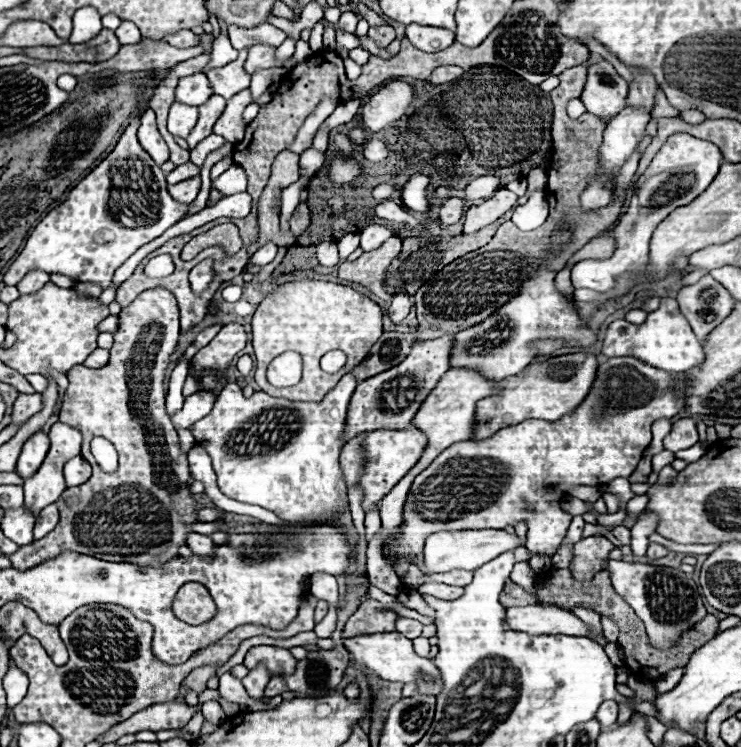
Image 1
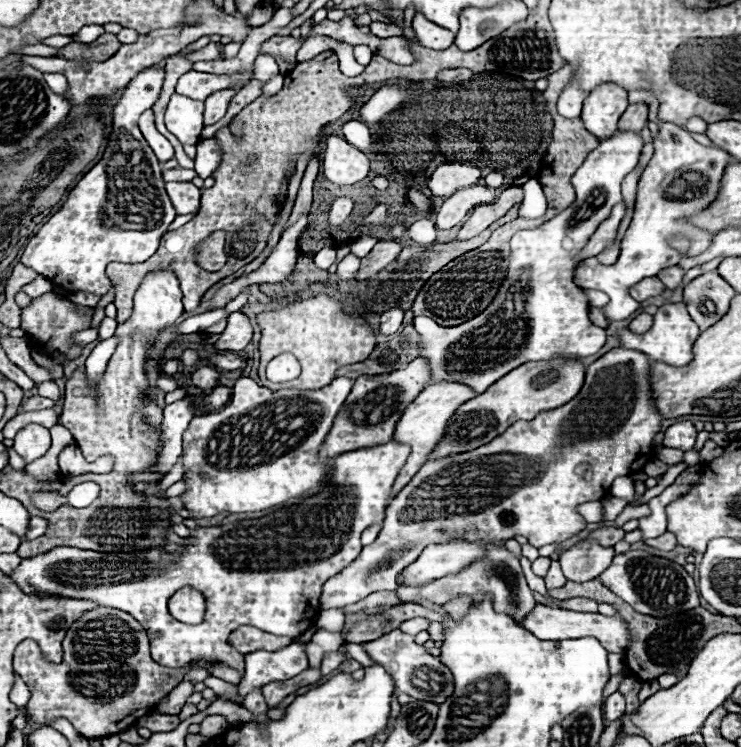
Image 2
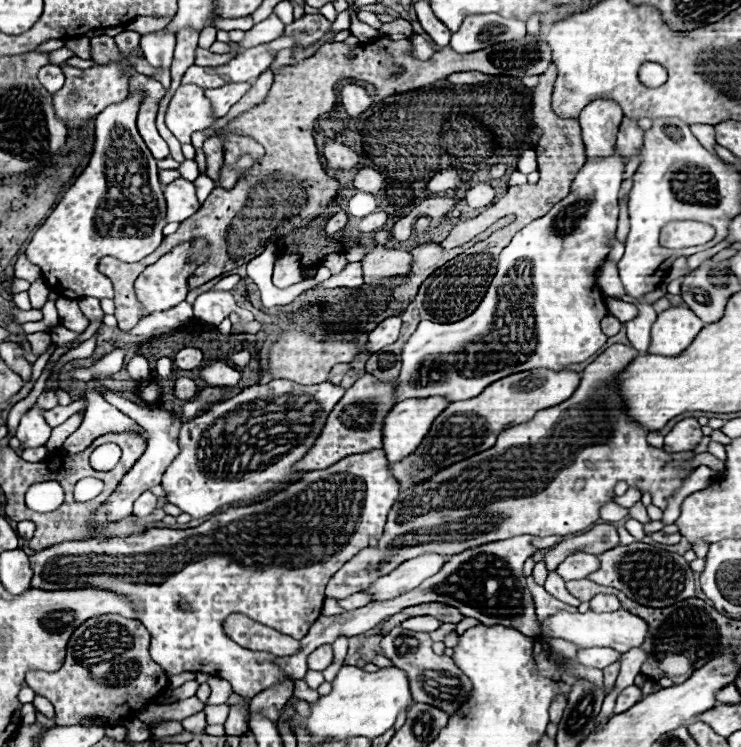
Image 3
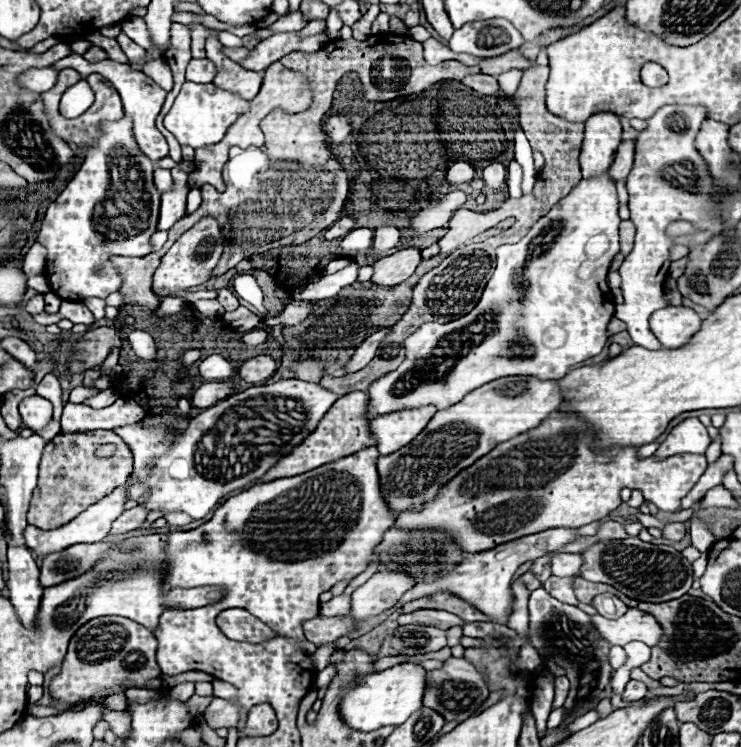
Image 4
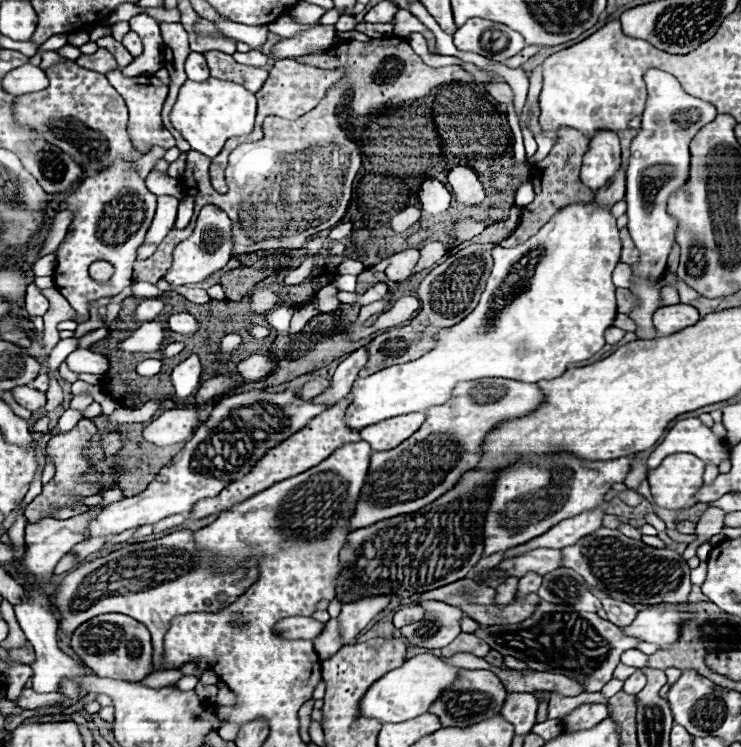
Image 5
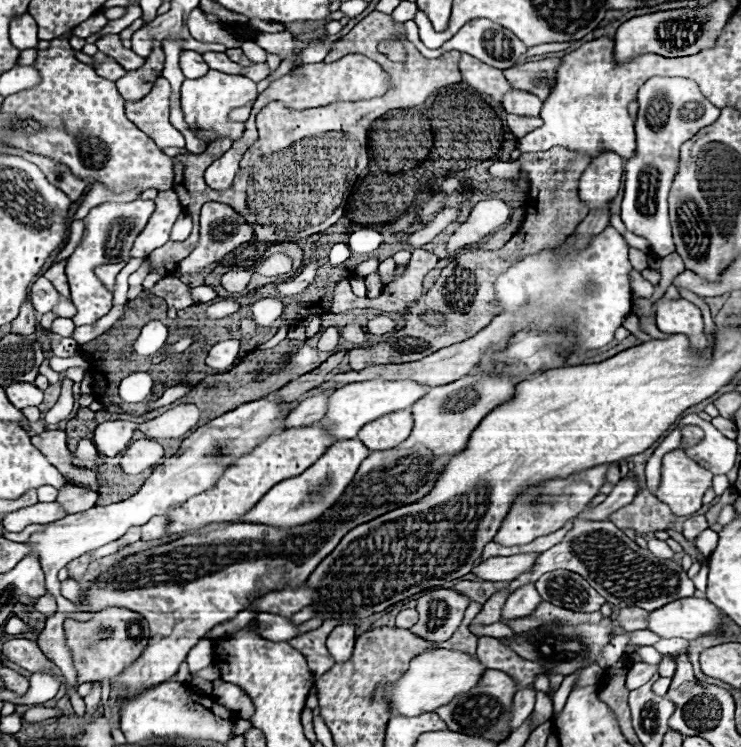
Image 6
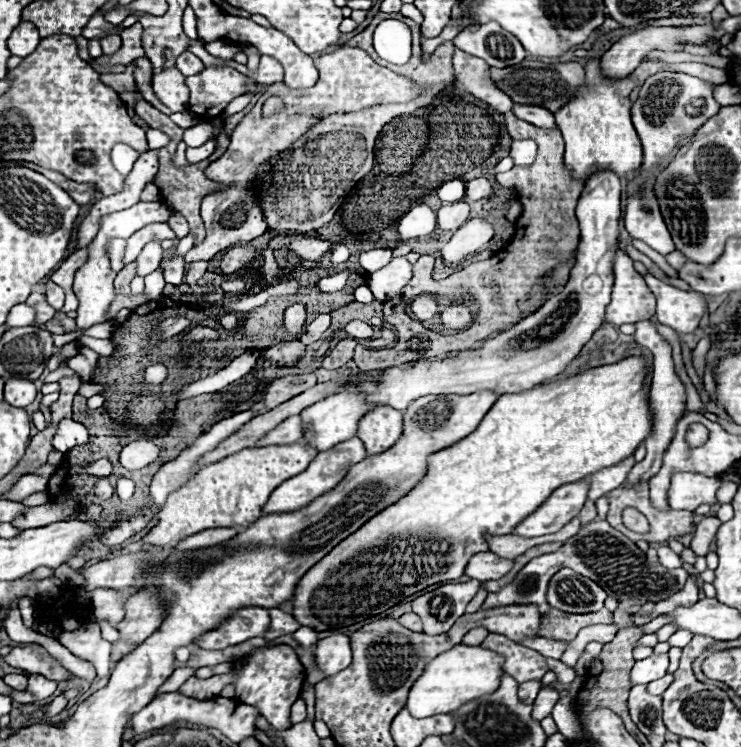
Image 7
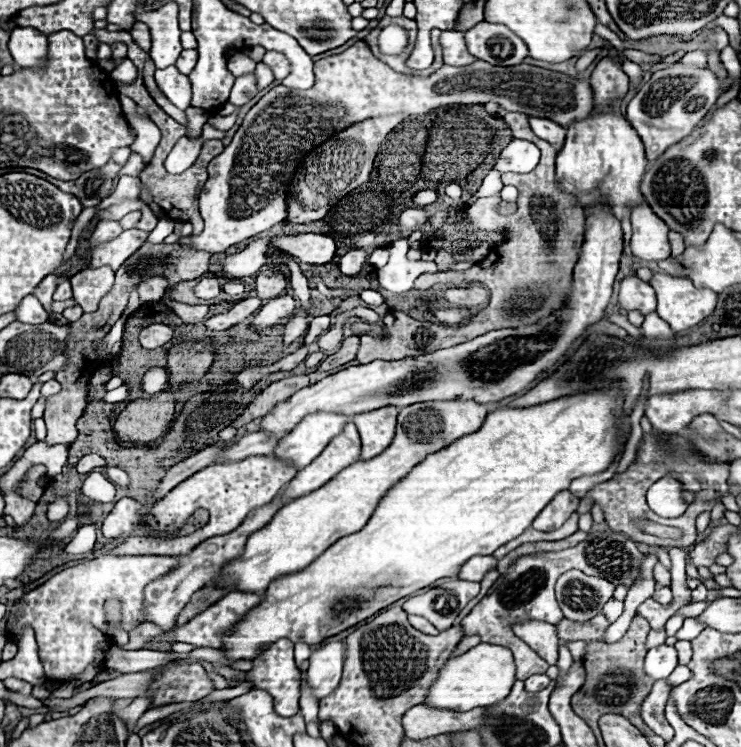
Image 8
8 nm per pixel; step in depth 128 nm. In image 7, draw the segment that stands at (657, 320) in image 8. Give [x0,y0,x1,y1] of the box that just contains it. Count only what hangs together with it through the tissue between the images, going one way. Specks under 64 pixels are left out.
[626,320,686,484]

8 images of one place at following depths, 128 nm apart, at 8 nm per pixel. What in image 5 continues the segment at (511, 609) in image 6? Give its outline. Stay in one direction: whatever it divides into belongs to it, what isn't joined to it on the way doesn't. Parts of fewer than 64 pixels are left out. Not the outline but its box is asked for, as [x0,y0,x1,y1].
[516,574,542,600]

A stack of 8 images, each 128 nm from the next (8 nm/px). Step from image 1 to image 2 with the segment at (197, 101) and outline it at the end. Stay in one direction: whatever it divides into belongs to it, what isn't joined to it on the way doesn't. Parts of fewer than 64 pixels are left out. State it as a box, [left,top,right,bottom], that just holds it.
[176,68,254,100]

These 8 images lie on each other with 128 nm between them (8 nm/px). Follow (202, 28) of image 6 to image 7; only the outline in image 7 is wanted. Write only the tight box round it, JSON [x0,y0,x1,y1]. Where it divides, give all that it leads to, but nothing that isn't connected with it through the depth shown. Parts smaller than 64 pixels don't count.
[184,6,198,38]

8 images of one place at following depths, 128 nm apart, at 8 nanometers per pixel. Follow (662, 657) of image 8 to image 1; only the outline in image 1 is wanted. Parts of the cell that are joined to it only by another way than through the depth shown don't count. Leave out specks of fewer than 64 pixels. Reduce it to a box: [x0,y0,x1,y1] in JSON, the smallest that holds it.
[596,700,618,728]

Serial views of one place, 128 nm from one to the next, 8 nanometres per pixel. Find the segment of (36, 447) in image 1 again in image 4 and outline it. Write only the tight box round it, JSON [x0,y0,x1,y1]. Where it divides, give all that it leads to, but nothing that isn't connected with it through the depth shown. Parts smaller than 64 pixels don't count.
[20,396,52,432]

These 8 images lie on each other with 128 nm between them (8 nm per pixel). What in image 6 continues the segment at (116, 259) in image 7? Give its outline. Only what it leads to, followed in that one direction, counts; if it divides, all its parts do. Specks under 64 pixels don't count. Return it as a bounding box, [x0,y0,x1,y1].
[95,261,125,290]

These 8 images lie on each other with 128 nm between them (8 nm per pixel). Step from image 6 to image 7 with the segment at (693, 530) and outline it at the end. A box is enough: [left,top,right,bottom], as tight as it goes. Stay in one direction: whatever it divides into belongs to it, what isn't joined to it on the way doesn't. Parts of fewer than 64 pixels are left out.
[690,516,722,556]

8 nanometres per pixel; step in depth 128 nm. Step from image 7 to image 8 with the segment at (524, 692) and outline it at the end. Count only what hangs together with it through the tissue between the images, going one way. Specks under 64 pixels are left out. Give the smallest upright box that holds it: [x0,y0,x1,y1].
[524,674,550,692]

